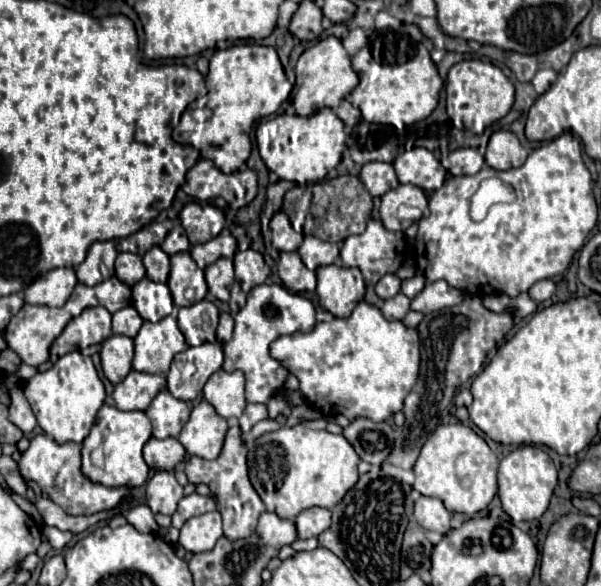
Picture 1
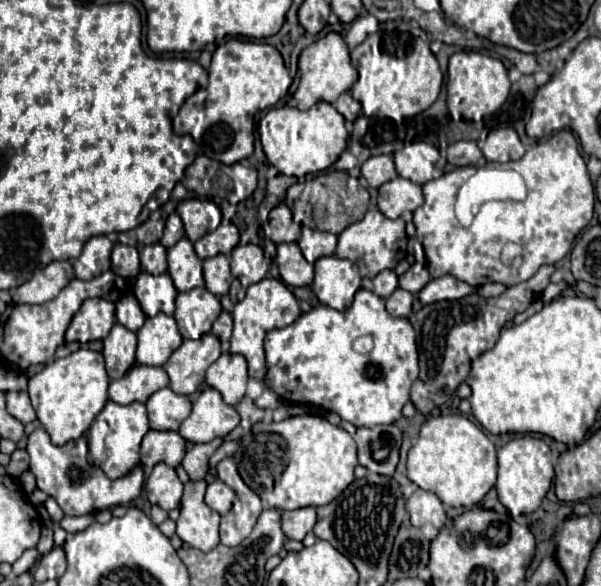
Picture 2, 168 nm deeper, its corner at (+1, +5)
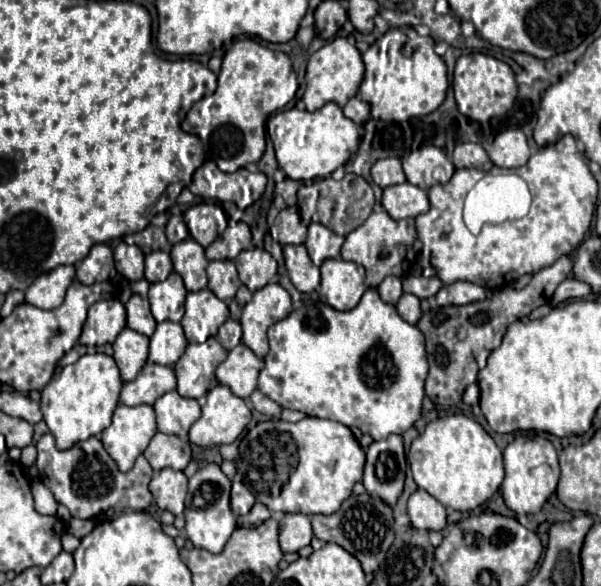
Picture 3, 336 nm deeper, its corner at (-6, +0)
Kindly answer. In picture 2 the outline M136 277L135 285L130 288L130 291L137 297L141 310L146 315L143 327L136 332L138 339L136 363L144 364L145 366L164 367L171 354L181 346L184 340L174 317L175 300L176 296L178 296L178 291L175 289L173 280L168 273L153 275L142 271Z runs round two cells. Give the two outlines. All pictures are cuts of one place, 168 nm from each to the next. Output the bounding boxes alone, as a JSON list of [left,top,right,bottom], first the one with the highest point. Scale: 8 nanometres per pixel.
[[130,271,178,317],[136,312,184,367]]

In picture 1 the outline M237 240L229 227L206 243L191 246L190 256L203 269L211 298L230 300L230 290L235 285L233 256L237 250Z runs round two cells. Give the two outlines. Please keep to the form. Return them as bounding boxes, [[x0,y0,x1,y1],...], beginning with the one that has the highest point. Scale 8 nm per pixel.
[[189,226,237,270],[203,258,236,302]]

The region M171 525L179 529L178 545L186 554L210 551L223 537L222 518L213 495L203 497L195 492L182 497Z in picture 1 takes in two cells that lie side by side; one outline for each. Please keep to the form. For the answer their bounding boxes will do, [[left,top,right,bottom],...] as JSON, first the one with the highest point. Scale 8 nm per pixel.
[[171,492,217,530],[178,510,223,554]]

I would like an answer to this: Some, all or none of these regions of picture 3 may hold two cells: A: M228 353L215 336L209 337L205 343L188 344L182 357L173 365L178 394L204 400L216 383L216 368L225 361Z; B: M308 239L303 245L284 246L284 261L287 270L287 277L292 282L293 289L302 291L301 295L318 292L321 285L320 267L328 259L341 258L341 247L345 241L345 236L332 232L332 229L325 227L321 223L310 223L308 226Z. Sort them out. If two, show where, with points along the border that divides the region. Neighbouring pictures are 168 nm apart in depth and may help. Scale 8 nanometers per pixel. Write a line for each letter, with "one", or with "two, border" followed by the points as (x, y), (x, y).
A: one
B: two, border (303, 244), (311, 262), (318, 268)

